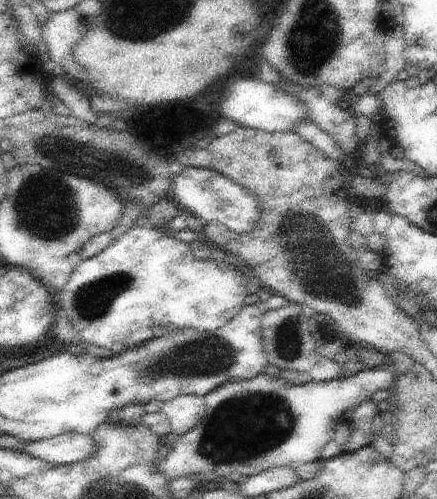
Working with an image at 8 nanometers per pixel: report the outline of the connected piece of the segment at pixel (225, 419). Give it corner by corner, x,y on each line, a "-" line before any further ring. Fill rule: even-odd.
385,367
384,369
375,369
367,368
358,372
356,375
342,377
337,380
332,381
316,381
310,380
308,383
302,385
294,385
289,381
286,381
284,378
280,377
270,377
265,371
259,373
256,377
253,377
249,380
228,380
226,383
219,385
214,391
205,395
207,401
207,410
205,411
204,417
200,420
200,423
196,425
195,428
192,428
190,431
187,431
184,435
177,436
177,440
174,442
173,448
169,451
167,458
161,464
161,471
164,472
171,480
178,479
190,474
199,474
207,475
210,473
217,473
219,476
227,476
230,473
238,472
242,475
254,475
260,473
261,471
266,471
274,468
283,468
289,467
292,469
298,469
300,465
304,463
312,463
313,461
319,461
322,459
320,453
322,449
326,447
327,443
330,443
330,440
333,439
336,428
340,425
340,422
349,422
354,410
365,401
369,399
374,399
374,395
377,391
380,390
389,390
391,391
393,384
395,383
396,377
395,370
392,367

